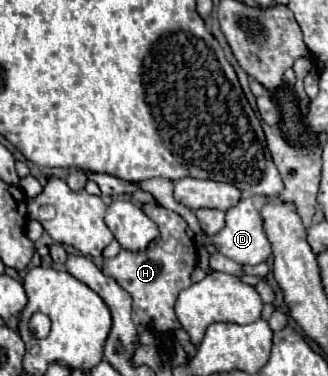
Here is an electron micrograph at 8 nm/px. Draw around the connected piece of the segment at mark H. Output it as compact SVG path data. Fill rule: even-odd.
M144 206L144 212L158 224L160 236L150 242L144 252L120 250L118 256L104 260L102 272L112 276L130 296L132 296L132 320L136 326L146 326L158 336L174 334L180 322L174 314L174 302L180 290L186 290L192 280L190 274L198 264L198 250L192 238L186 234L186 222L172 210L164 206Z

